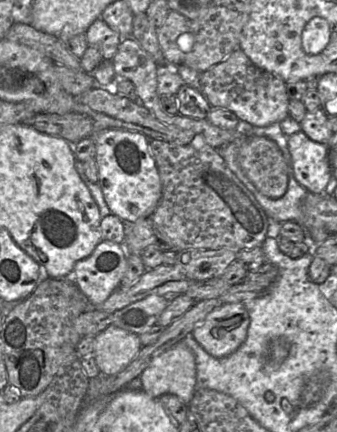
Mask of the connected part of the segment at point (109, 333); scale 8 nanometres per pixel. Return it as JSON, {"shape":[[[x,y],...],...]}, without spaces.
{"shape":[[[113,323],[94,336],[94,357],[104,375],[125,369],[142,348],[139,336]]]}

